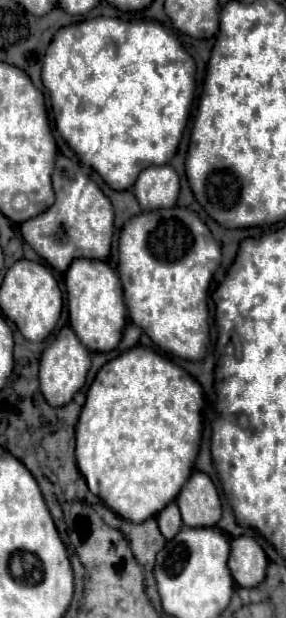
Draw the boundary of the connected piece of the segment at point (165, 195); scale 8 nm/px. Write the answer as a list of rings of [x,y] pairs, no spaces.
[[[171,165],[147,167],[141,171],[133,191],[143,211],[175,207],[179,197],[179,175]]]

